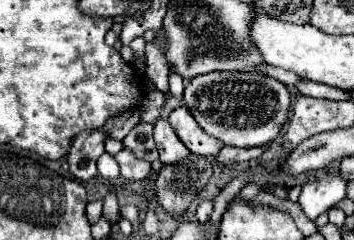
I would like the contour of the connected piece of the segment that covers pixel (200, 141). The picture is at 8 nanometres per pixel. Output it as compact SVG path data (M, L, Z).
M178 107L170 113L168 123L172 125L174 133L178 135L178 139L194 153L194 155L202 155L202 157L216 157L222 149L222 143L206 133L202 133L202 129L198 127L198 123L194 121L194 117L190 117L190 111L186 107Z

